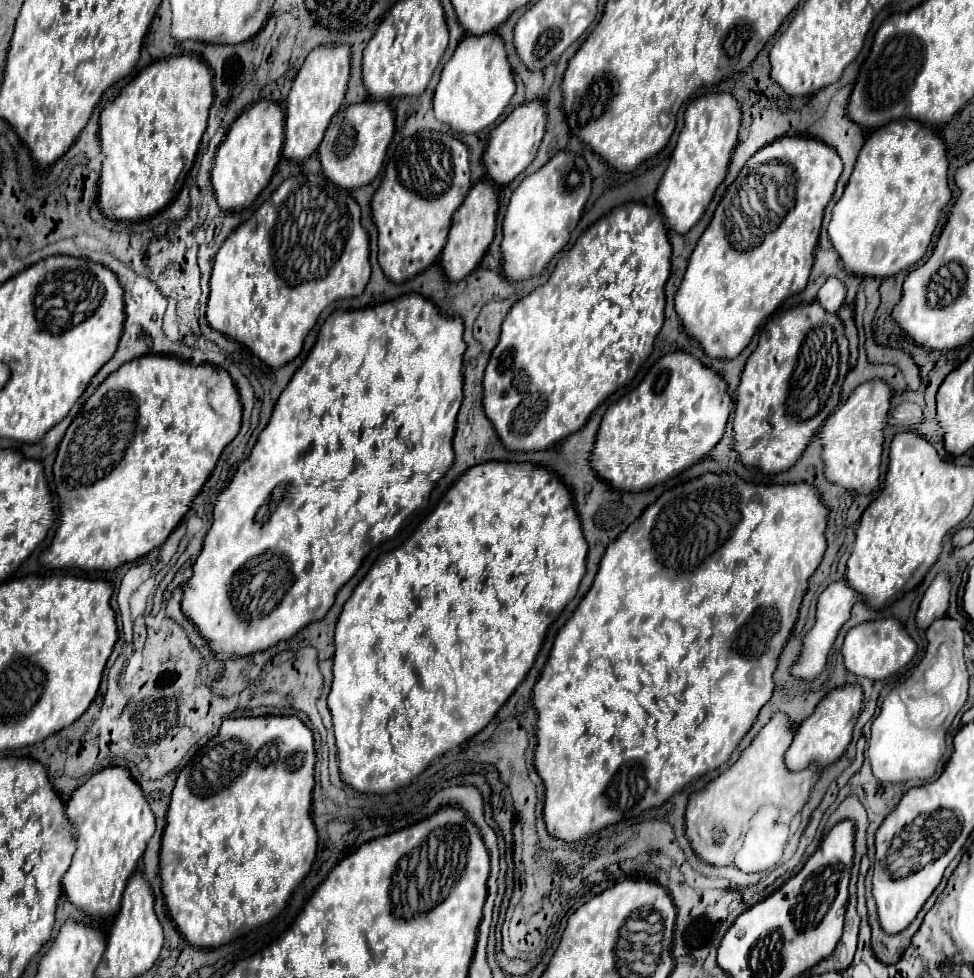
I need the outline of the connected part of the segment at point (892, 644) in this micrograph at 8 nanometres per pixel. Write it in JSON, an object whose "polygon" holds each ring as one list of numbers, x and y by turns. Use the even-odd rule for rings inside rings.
{"polygon":[[881,618,851,628,849,634,845,636,841,652,845,658,845,668,849,672,865,676,869,680,883,680,889,674,901,670,907,662,911,662,911,658,917,652,917,644,913,642,913,638,907,634,905,626,897,618]]}

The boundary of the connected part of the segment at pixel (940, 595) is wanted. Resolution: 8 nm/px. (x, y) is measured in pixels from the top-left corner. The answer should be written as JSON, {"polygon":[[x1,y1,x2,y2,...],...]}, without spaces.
{"polygon":[[945,572,937,574,931,586,925,590,923,600,919,604,919,610,915,614,915,622,919,628,929,628,933,620,943,618,949,608,951,598,951,580]]}

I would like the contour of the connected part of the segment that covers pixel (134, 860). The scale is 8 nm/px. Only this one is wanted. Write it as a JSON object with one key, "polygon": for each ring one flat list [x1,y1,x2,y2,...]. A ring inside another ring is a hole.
{"polygon":[[105,768,73,792,67,804,67,818,73,830,77,830,77,852,63,876,63,892,73,906,91,916,115,916,125,884,137,870,145,846,155,832,155,816,145,794,129,770]]}

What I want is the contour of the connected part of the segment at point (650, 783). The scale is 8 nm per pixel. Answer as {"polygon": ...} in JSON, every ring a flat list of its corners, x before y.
{"polygon":[[703,474,673,490,663,492,617,540,607,546,591,590,579,602,573,616,565,622,553,642,549,660,533,688,537,708,537,750,535,768,545,782,545,824,555,838,573,842,591,832,625,818,635,818,643,810,661,806,687,782,723,766,741,738,753,726,759,710,773,694,773,672,791,630,799,616,801,600,809,578,825,554,825,528,829,508,821,502,815,486,799,484,751,484,735,474]]}

